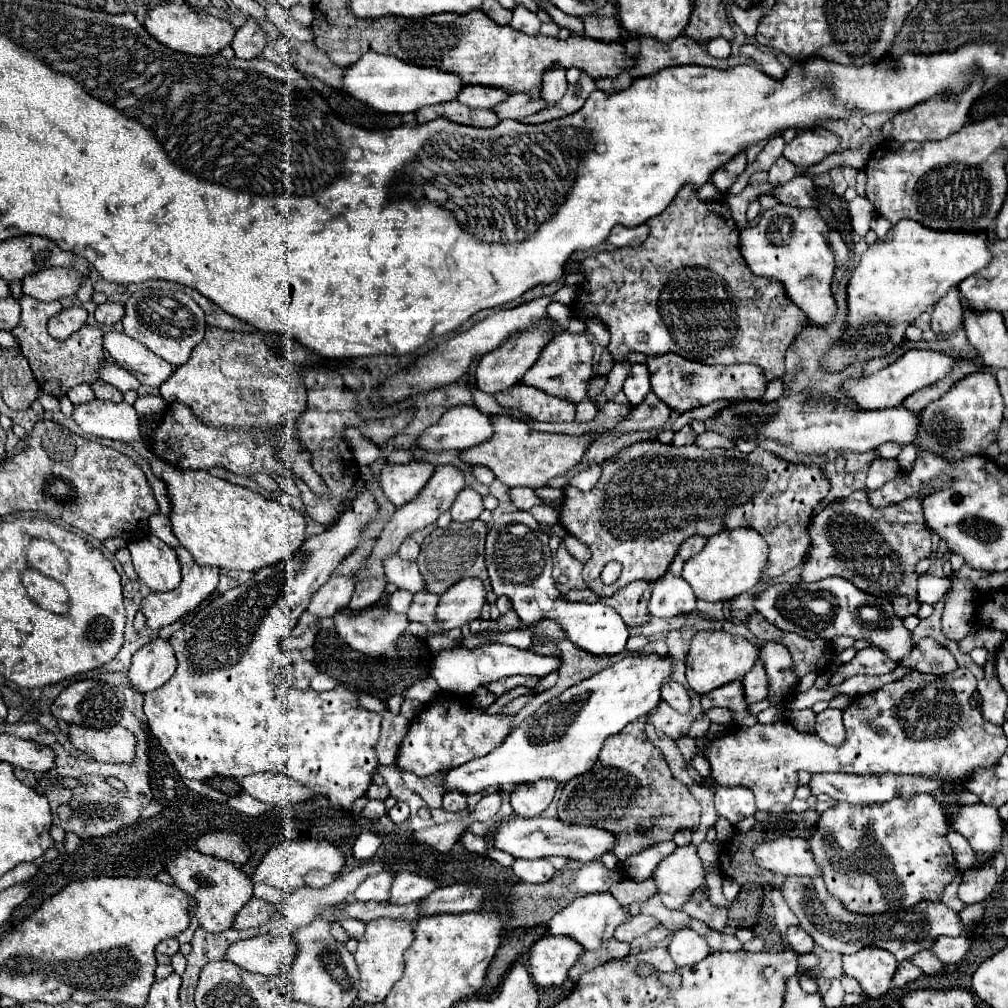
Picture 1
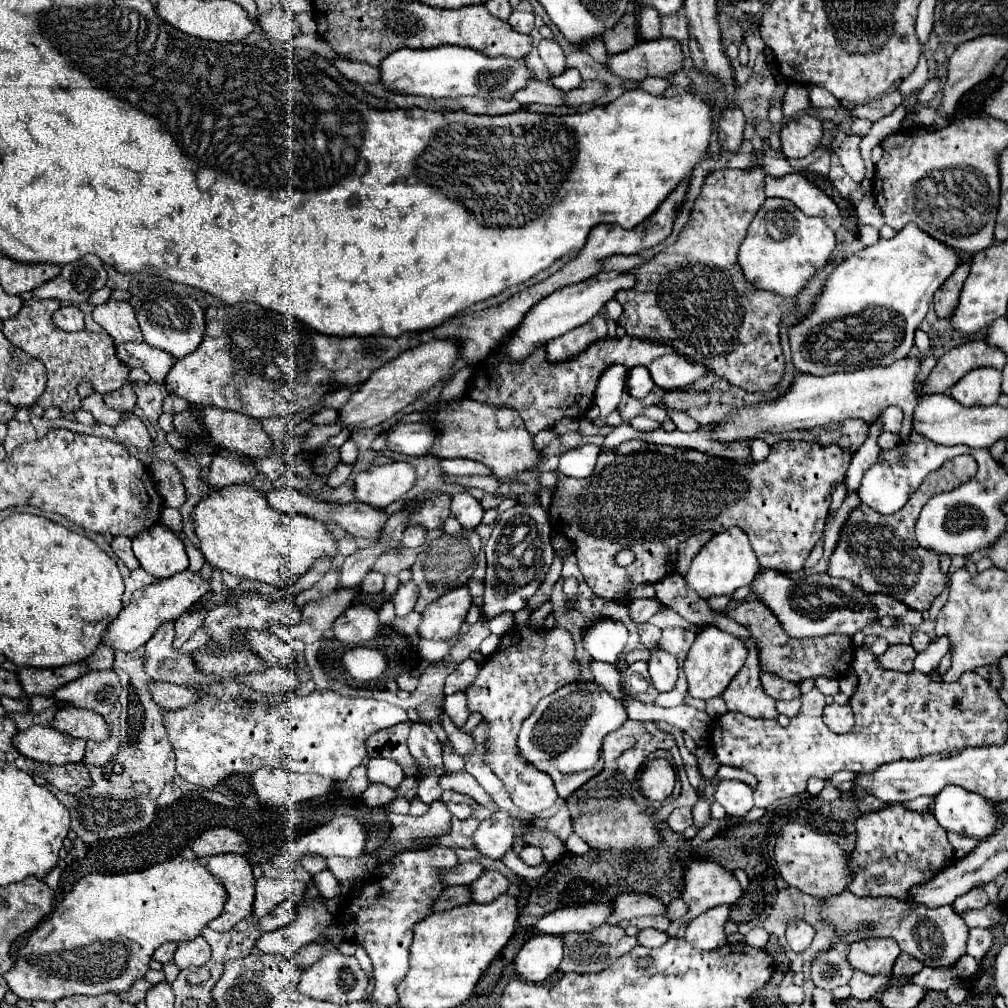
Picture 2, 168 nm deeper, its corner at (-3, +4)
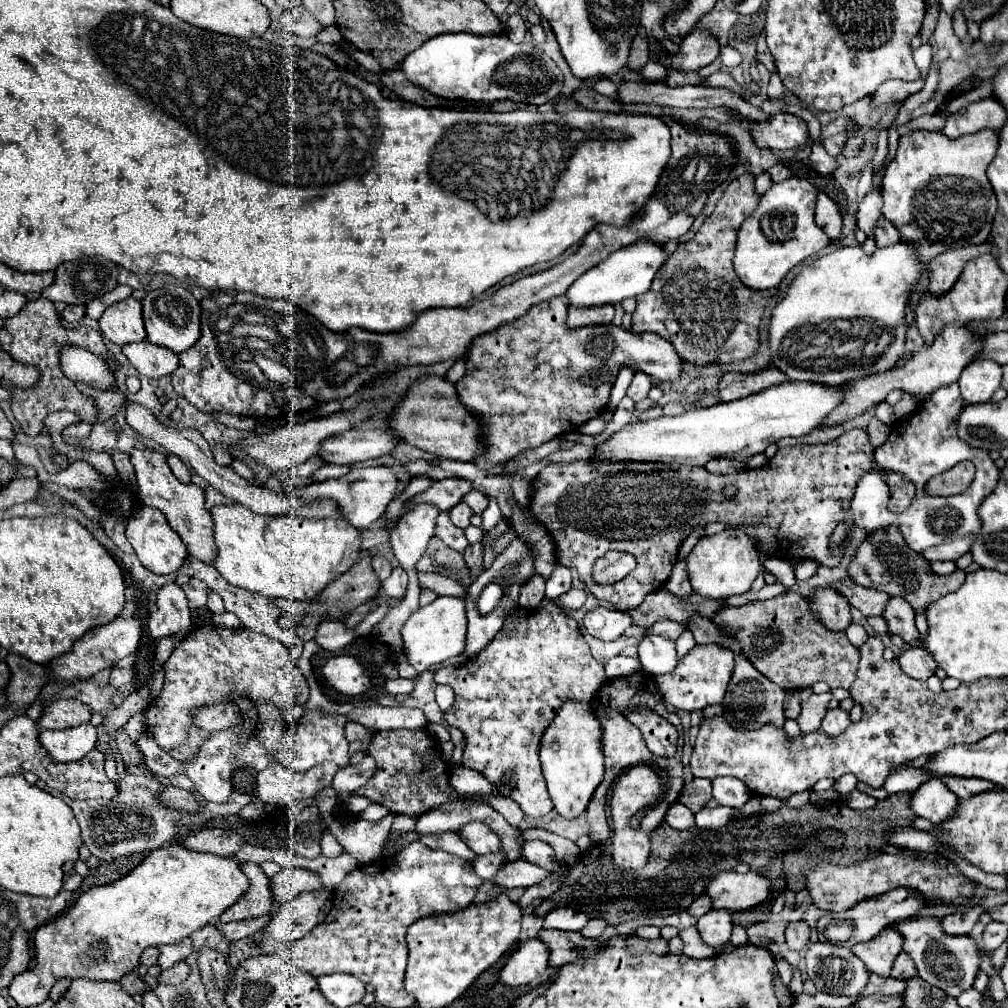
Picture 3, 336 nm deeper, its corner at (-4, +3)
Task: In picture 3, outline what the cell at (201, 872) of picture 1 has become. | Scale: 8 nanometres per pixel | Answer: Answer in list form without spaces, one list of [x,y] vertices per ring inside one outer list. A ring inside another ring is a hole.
[[[241,863],[241,869],[243,869],[243,873],[249,879],[247,893],[243,893],[239,897],[239,903],[231,905],[219,917],[221,923],[251,919],[251,917],[263,917],[267,913],[273,913],[273,899],[271,899],[269,879],[261,871],[261,867],[255,865],[255,863]]]

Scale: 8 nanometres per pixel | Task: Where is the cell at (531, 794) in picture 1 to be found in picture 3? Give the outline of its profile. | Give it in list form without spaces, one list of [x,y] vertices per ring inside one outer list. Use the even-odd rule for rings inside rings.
[[[543,599],[541,601],[541,607],[543,609],[517,609],[513,611],[507,621],[503,623],[501,631],[493,637],[493,641],[481,651],[477,653],[475,657],[471,657],[463,667],[443,667],[435,673],[435,683],[445,683],[445,685],[451,685],[453,691],[455,691],[455,703],[445,711],[445,721],[451,725],[451,727],[457,727],[463,731],[465,735],[465,753],[463,753],[463,765],[469,767],[469,769],[475,769],[475,771],[481,771],[483,775],[487,775],[489,781],[493,781],[499,791],[505,795],[505,797],[511,797],[515,803],[519,803],[519,807],[523,809],[523,813],[527,817],[543,817],[547,815],[553,805],[551,805],[551,799],[549,799],[549,793],[547,793],[547,785],[545,785],[545,779],[543,779],[543,771],[541,771],[541,765],[539,765],[539,739],[543,735],[543,729],[549,725],[549,721],[553,719],[553,715],[557,713],[557,709],[561,707],[563,701],[567,699],[573,699],[573,701],[587,701],[595,695],[595,691],[599,689],[599,685],[603,685],[603,681],[607,681],[607,675],[605,675],[605,669],[597,663],[597,659],[591,655],[583,635],[579,633],[579,625],[573,617],[569,617],[563,609],[555,607],[553,601],[547,601]]]

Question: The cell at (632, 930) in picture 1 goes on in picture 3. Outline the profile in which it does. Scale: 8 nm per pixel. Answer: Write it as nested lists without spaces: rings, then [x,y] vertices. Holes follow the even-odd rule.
[[[701,895],[701,897],[697,897],[689,907],[687,907],[687,913],[691,915],[691,917],[701,917],[705,911],[709,911],[709,907],[711,907],[711,901],[709,901],[709,897],[705,897],[705,895]]]

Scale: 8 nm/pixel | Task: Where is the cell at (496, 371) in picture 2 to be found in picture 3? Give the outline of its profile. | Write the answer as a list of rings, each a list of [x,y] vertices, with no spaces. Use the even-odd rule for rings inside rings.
[[[561,295],[471,343],[465,359],[467,373],[457,383],[457,393],[463,405],[483,419],[487,461],[501,463],[599,417],[623,367],[643,371],[657,381],[681,377],[683,361],[667,339],[655,333],[635,335],[615,325],[571,331],[565,319],[567,299]]]

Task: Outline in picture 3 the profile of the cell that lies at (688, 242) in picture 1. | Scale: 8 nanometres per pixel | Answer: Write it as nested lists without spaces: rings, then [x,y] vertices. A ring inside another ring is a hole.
[[[743,173],[729,183],[723,197],[717,201],[715,211],[703,221],[695,239],[681,243],[675,249],[675,253],[669,255],[669,259],[657,271],[651,289],[637,299],[637,309],[633,311],[633,329],[631,329],[633,333],[653,331],[661,335],[663,339],[673,343],[681,359],[695,365],[735,363],[735,361],[749,359],[759,351],[759,321],[763,317],[769,299],[765,297],[765,293],[753,289],[747,289],[747,297],[745,297],[745,285],[739,281],[731,261],[737,231],[743,225],[743,221],[751,215],[751,211],[755,211],[759,199],[761,197],[755,193],[755,175]]]

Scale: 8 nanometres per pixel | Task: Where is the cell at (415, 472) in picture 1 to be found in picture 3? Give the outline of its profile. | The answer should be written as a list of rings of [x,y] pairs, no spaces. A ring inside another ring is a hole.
[[[377,465],[377,467],[367,467],[367,469],[353,469],[339,479],[327,479],[327,481],[313,483],[303,489],[293,489],[293,497],[297,501],[301,501],[301,497],[303,501],[313,501],[321,497],[335,499],[337,505],[343,509],[343,515],[353,527],[367,529],[373,521],[377,521],[385,513],[385,507],[397,497],[397,487],[399,487],[399,479],[395,475],[395,469],[387,465]]]

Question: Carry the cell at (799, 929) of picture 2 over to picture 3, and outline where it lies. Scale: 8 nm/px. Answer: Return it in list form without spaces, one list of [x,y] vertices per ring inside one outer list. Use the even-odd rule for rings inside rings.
[[[805,921],[789,923],[787,929],[785,929],[785,941],[795,951],[801,951],[803,947],[807,947],[809,935],[811,935],[811,929],[809,929],[809,925]]]

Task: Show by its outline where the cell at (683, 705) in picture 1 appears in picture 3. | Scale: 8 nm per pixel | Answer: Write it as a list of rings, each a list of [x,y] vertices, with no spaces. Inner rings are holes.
[[[647,635],[639,645],[639,661],[643,665],[643,671],[651,675],[671,673],[677,665],[675,643],[667,637]]]

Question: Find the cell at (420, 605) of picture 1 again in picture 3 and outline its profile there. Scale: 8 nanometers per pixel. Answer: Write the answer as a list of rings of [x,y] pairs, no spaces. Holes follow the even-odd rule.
[[[399,567],[399,569],[393,569],[393,573],[389,575],[387,581],[383,581],[383,587],[381,591],[391,597],[391,599],[397,599],[401,601],[407,593],[407,573]]]

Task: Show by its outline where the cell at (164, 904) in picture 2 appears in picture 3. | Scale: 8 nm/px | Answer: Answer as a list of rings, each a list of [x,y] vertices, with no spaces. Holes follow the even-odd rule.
[[[167,845],[155,849],[129,875],[115,883],[87,889],[67,913],[61,913],[57,919],[41,925],[35,931],[33,939],[37,965],[13,977],[9,985],[9,995],[17,1001],[19,1007],[31,1007],[43,1003],[51,987],[65,977],[87,977],[91,981],[119,981],[127,971],[133,971],[139,965],[139,959],[147,947],[179,943],[185,937],[191,937],[191,933],[203,929],[225,909],[229,909],[239,899],[239,895],[245,893],[247,885],[247,877],[243,877],[243,871],[239,869],[233,857],[223,859],[207,853],[197,853],[185,849],[183,845]]]

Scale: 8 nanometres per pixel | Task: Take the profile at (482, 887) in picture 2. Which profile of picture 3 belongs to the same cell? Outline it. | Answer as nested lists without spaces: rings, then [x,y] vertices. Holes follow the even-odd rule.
[[[519,859],[519,861],[507,861],[503,869],[499,869],[499,873],[495,875],[493,883],[501,889],[515,889],[515,887],[527,889],[535,883],[541,883],[545,877],[549,877],[549,871]]]

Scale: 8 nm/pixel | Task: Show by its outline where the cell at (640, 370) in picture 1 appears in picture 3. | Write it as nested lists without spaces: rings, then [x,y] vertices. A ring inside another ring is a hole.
[[[635,373],[635,377],[633,377],[633,383],[629,385],[629,391],[627,391],[627,397],[629,399],[633,399],[635,403],[637,401],[643,401],[645,397],[647,397],[647,393],[649,393],[649,389],[651,389],[651,377],[647,375],[647,373]]]

